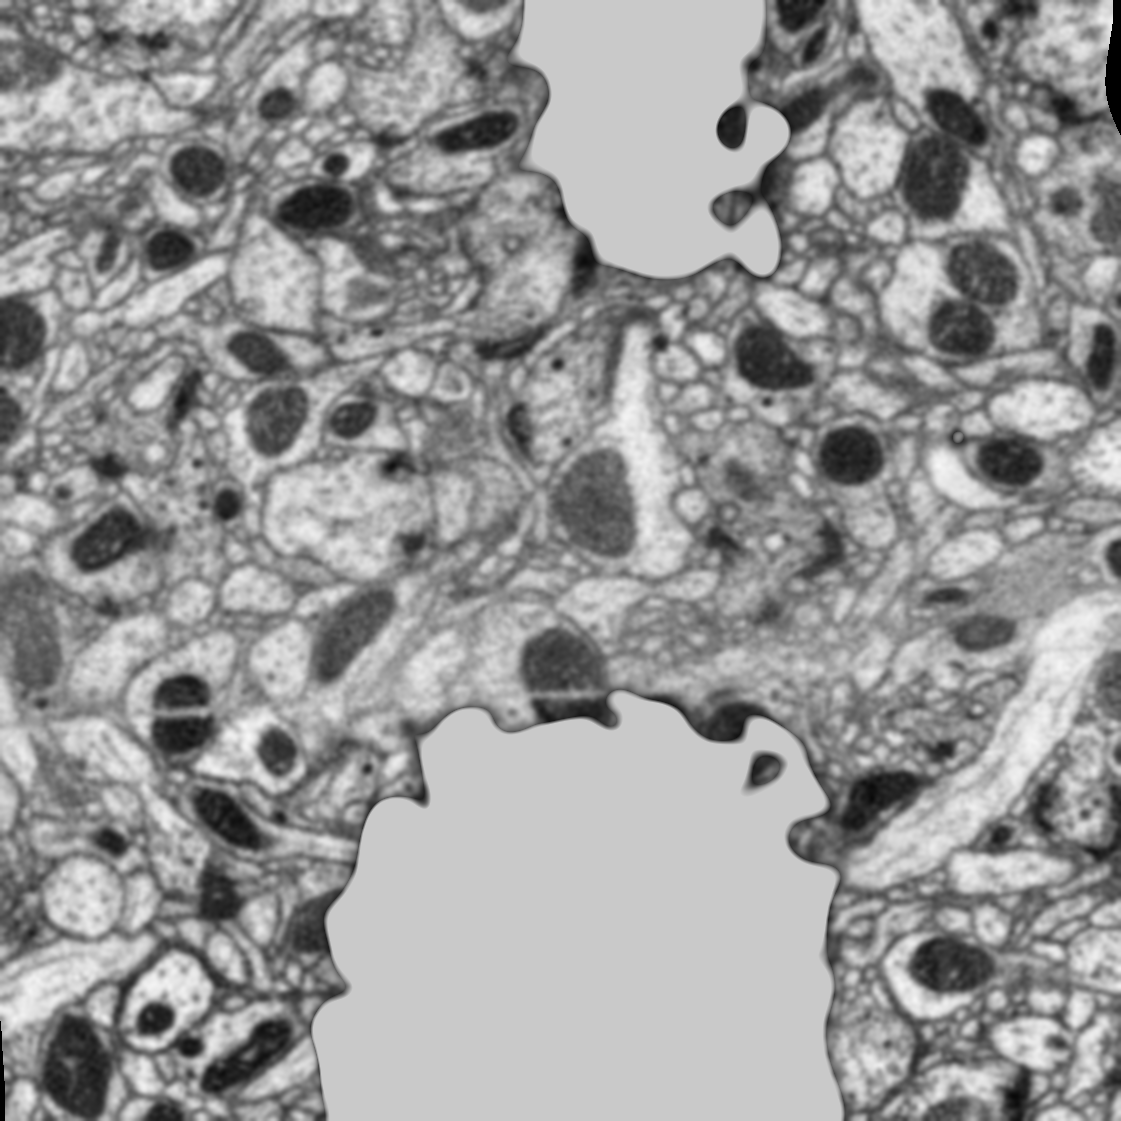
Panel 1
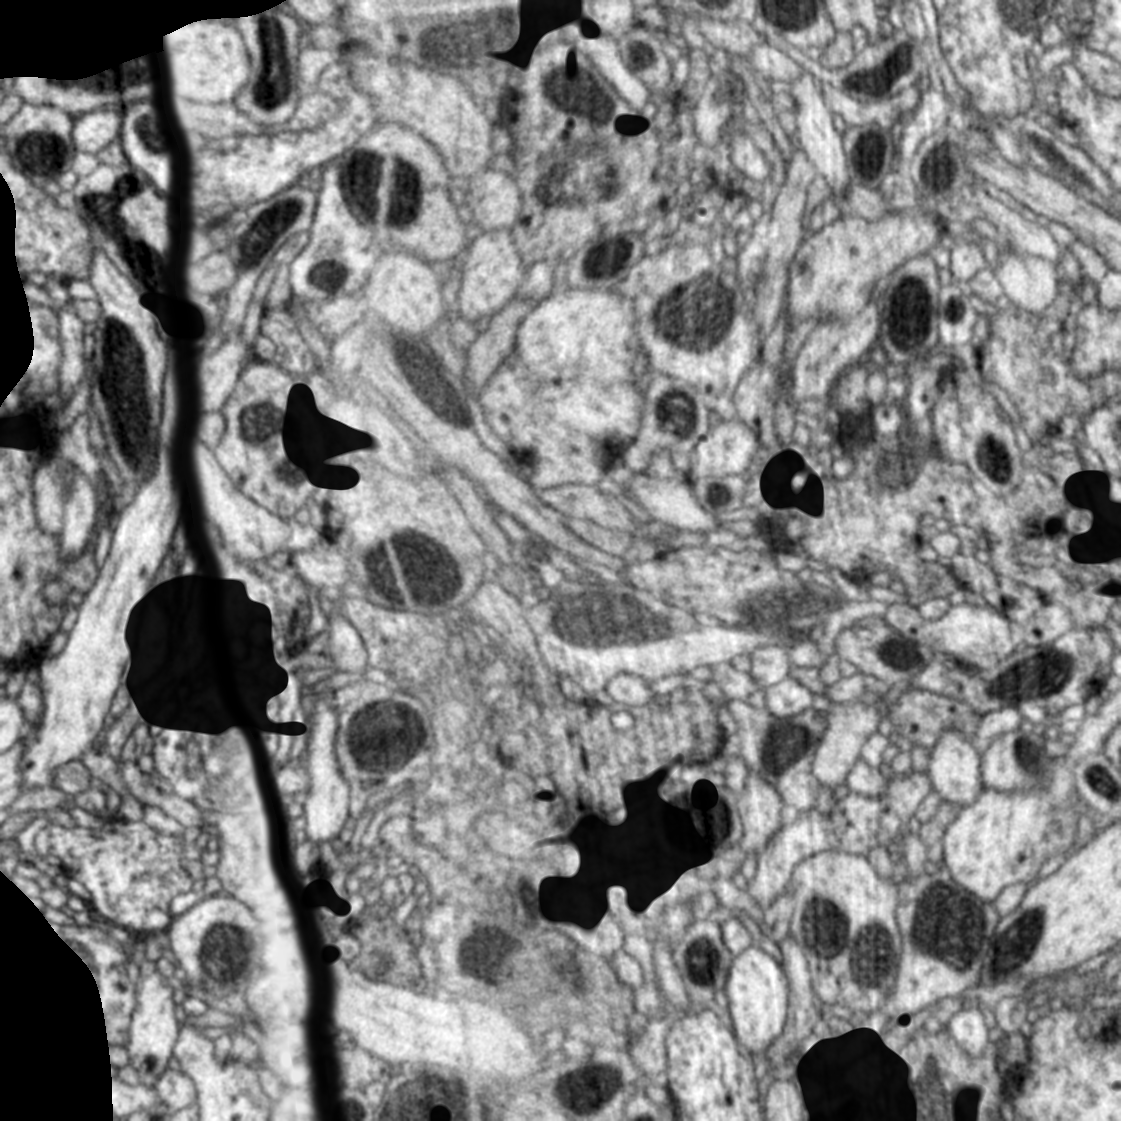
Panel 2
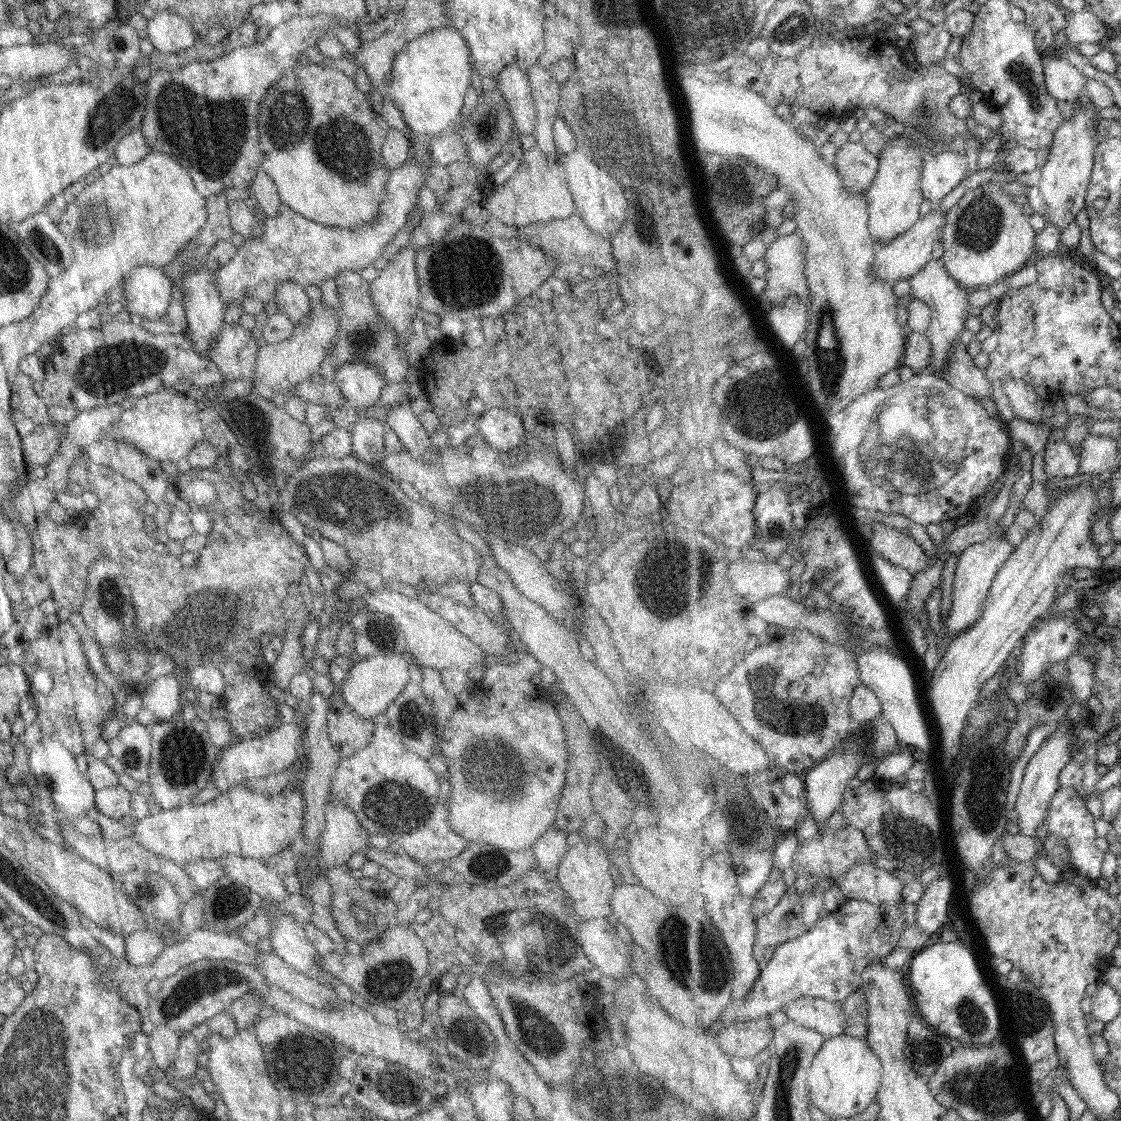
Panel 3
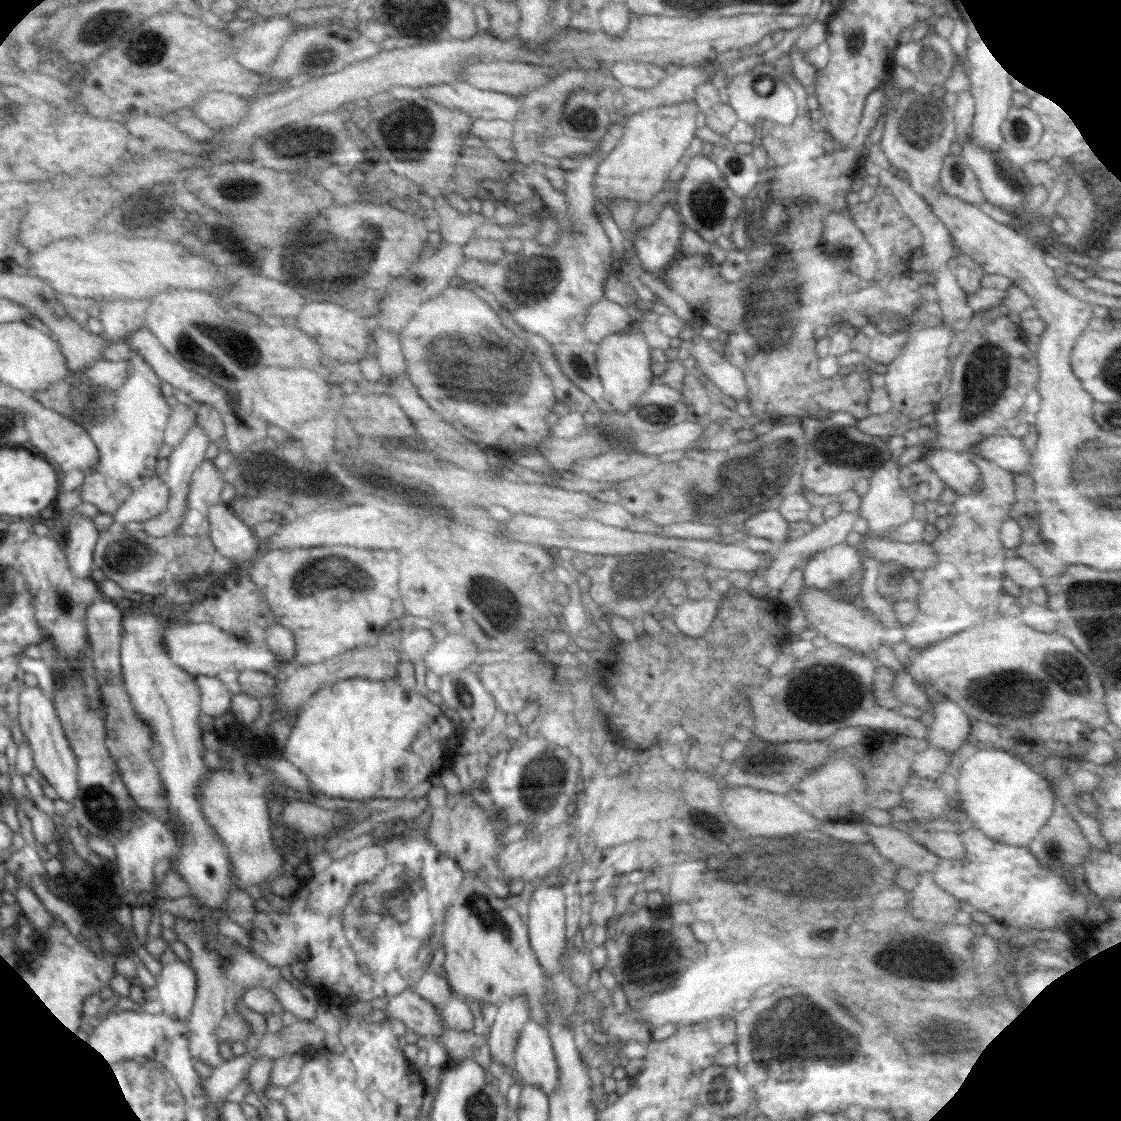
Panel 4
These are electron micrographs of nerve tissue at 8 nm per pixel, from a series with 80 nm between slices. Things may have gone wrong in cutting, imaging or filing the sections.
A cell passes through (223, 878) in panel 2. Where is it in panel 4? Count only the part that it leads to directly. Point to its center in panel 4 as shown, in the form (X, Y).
(460, 1046)

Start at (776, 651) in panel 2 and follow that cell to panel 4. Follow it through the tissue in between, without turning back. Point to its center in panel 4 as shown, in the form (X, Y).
(770, 523)

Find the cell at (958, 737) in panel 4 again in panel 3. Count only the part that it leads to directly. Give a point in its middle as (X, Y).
(290, 249)

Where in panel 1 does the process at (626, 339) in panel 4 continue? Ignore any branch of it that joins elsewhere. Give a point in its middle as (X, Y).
(407, 371)

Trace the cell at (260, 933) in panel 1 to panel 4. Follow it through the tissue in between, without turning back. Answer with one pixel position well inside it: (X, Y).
(147, 501)

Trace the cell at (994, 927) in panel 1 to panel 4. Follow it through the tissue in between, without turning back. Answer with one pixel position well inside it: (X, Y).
(532, 1113)

